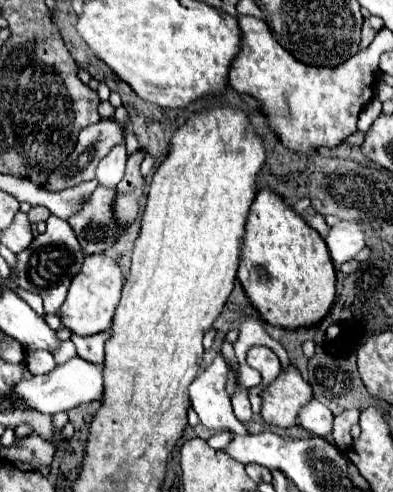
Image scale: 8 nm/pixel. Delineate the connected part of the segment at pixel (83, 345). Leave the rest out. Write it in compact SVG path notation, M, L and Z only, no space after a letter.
M99 332L93 336L77 336L73 334L71 340L77 346L77 356L91 362L91 364L103 364L103 346L107 342L107 336L111 332Z

